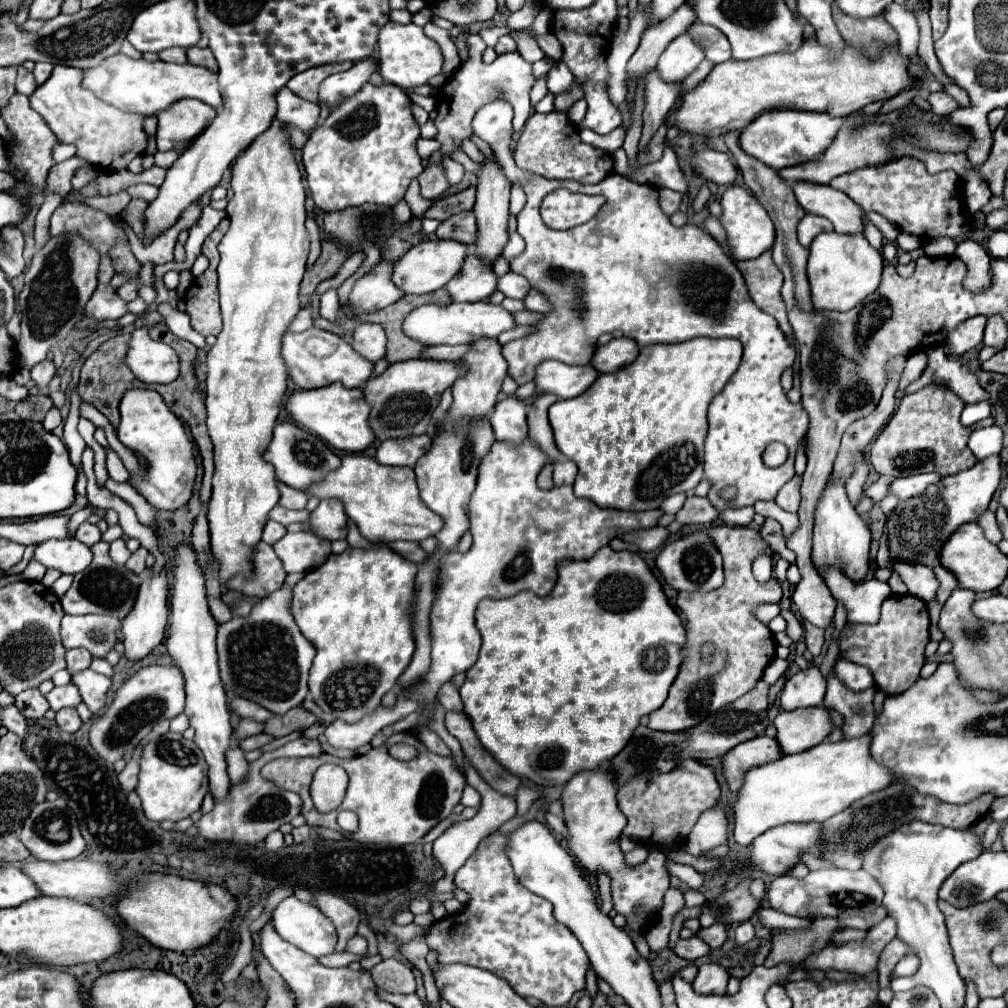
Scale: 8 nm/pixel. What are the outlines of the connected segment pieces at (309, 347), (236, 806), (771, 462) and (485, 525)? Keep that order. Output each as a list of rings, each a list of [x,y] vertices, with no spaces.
[[[310,327],[302,333],[286,331],[282,337],[282,359],[288,367],[288,375],[294,381],[296,389],[318,389],[340,381],[346,387],[362,387],[370,375],[374,365],[358,355],[350,343],[346,343],[340,335],[330,331]]]
[[[300,737],[296,741],[290,741],[288,745],[272,751],[272,753],[262,753],[260,759],[250,763],[246,779],[240,783],[232,783],[226,797],[214,801],[214,809],[210,813],[204,813],[194,825],[198,827],[198,837],[206,841],[228,841],[228,843],[238,843],[238,845],[256,845],[258,841],[264,841],[268,833],[276,831],[280,825],[290,823],[296,815],[300,815],[302,799],[298,793],[286,791],[276,787],[274,783],[266,781],[260,775],[260,769],[270,761],[278,757],[318,757],[322,753],[320,741],[318,739],[306,739]]]
[[[779,442],[769,444],[763,453],[763,461],[769,467],[782,465],[788,457],[788,449]]]
[[[522,439],[520,443],[508,443],[508,441],[494,441],[490,451],[482,457],[478,465],[478,483],[476,491],[470,501],[470,533],[474,537],[472,549],[464,555],[458,551],[452,551],[442,557],[440,563],[440,587],[436,593],[436,601],[432,605],[432,667],[424,675],[424,679],[408,691],[408,695],[398,695],[398,701],[392,709],[378,707],[372,717],[362,719],[358,723],[344,723],[344,721],[334,721],[326,727],[326,739],[332,747],[336,749],[358,749],[370,739],[384,729],[386,725],[392,725],[394,721],[406,717],[412,711],[418,711],[422,703],[430,703],[436,699],[436,693],[442,683],[452,679],[456,673],[470,669],[480,651],[480,633],[476,631],[474,623],[474,611],[478,603],[484,597],[490,599],[504,599],[510,595],[516,595],[518,591],[534,591],[536,595],[548,595],[556,581],[558,581],[558,563],[564,559],[588,559],[594,557],[598,549],[606,547],[614,537],[622,537],[624,533],[630,531],[640,531],[640,529],[650,529],[658,525],[658,519],[664,515],[662,509],[654,511],[642,511],[642,513],[632,513],[632,511],[618,511],[618,509],[602,509],[594,505],[588,499],[576,499],[570,487],[556,487],[554,491],[542,491],[536,485],[536,477],[540,469],[550,463],[552,459],[530,439]]]

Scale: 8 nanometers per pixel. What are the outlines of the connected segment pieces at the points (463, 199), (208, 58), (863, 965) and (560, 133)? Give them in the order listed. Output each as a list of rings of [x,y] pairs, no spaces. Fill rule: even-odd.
[[[468,187],[468,189],[460,191],[460,193],[438,199],[438,203],[426,213],[426,217],[444,221],[446,217],[452,217],[452,215],[456,215],[460,211],[470,211],[474,207],[474,201],[476,201],[476,189]]]
[[[190,47],[186,53],[188,53],[188,61],[190,61],[190,63],[196,63],[196,65],[208,65],[208,69],[214,69],[214,71],[218,69],[216,59],[214,59],[214,55],[212,55],[210,49]]]
[[[884,917],[876,927],[868,929],[864,941],[850,941],[846,945],[828,945],[822,951],[810,955],[800,967],[820,967],[820,969],[838,969],[838,971],[854,971],[868,973],[878,965],[878,957],[886,943],[896,937],[892,917]]]
[[[534,113],[514,149],[516,165],[526,171],[544,175],[546,179],[574,179],[580,183],[598,183],[612,173],[612,159],[602,151],[578,141],[578,129],[564,113]]]

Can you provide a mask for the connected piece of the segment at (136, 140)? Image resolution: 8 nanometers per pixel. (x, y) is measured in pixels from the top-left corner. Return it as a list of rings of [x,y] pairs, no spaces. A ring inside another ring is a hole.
[[[56,65],[52,75],[46,83],[38,85],[36,91],[30,95],[32,109],[42,115],[46,125],[52,129],[52,133],[62,143],[72,143],[78,147],[78,157],[90,161],[92,165],[98,165],[92,159],[110,159],[110,165],[100,165],[102,169],[126,169],[128,163],[144,153],[146,149],[146,133],[142,127],[144,117],[138,117],[136,113],[122,113],[120,109],[100,101],[94,91],[82,87],[84,71],[76,67]]]

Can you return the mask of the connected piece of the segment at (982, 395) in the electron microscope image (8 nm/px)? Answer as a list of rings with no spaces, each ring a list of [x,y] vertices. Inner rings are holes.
[[[942,345],[928,347],[926,355],[928,355],[926,369],[922,371],[920,379],[916,379],[914,383],[910,383],[906,387],[906,393],[918,391],[918,389],[930,385],[932,377],[934,377],[936,381],[950,387],[958,397],[962,397],[964,403],[978,403],[982,399],[988,399],[988,393],[980,387],[978,377],[970,371],[970,367],[966,363],[958,361],[958,357],[946,355]]]

